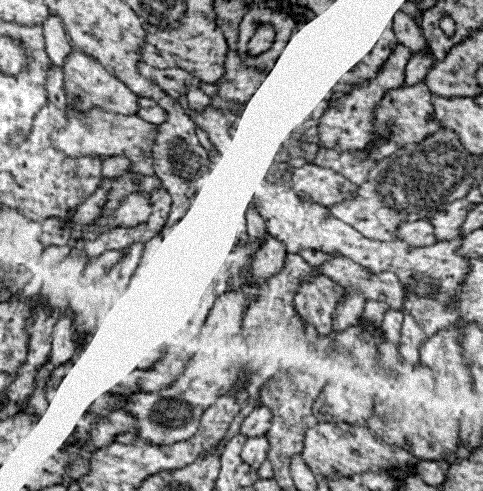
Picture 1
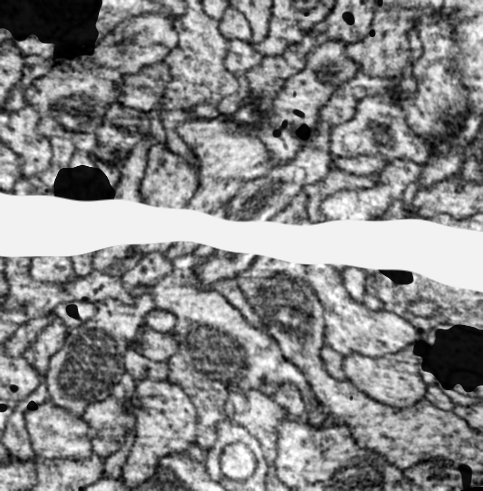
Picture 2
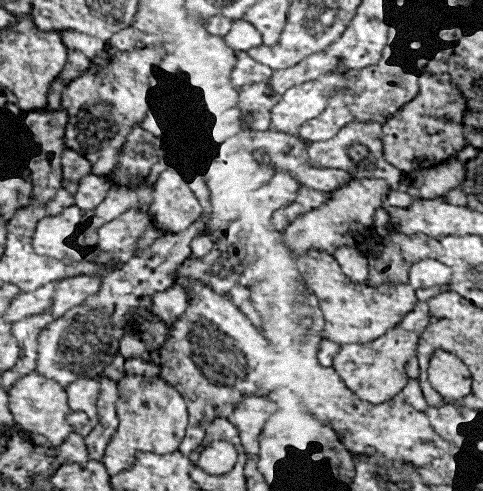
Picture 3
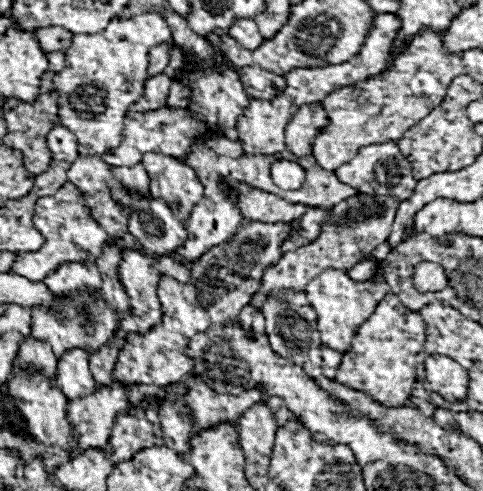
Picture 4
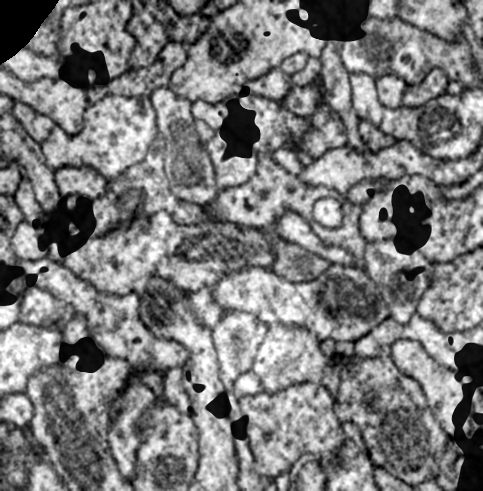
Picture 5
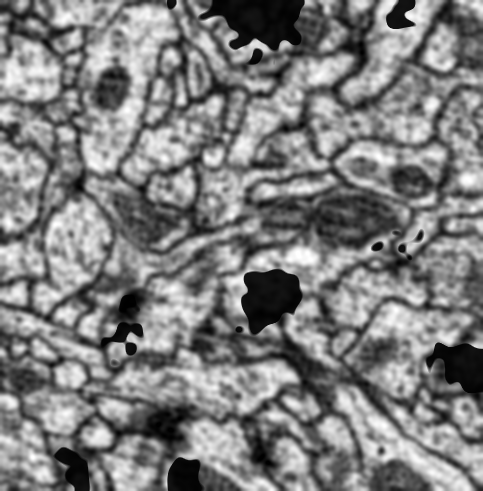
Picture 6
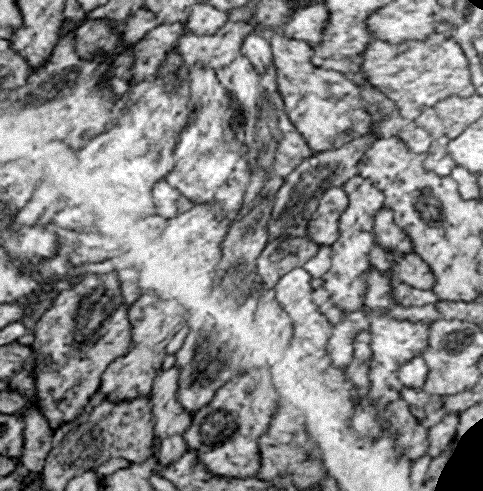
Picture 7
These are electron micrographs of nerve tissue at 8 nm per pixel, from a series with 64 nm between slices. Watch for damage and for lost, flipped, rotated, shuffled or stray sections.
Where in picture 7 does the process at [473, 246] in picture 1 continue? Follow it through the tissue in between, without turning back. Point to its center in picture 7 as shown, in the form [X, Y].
[302, 25]

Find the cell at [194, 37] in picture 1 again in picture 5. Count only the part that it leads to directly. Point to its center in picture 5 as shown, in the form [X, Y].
[168, 457]

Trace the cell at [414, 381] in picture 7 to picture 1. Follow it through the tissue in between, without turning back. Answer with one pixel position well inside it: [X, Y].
[255, 450]

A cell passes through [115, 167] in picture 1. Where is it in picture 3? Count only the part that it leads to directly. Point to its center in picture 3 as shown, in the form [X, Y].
[353, 262]

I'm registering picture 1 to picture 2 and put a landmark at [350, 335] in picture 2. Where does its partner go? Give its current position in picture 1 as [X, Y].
[122, 134]

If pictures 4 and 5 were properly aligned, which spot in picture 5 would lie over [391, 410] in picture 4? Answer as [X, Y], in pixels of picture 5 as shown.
[247, 469]

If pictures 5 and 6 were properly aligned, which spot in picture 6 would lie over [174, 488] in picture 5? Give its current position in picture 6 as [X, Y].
[350, 476]

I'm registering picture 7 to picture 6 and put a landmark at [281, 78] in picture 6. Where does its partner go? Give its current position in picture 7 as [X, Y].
[341, 362]

